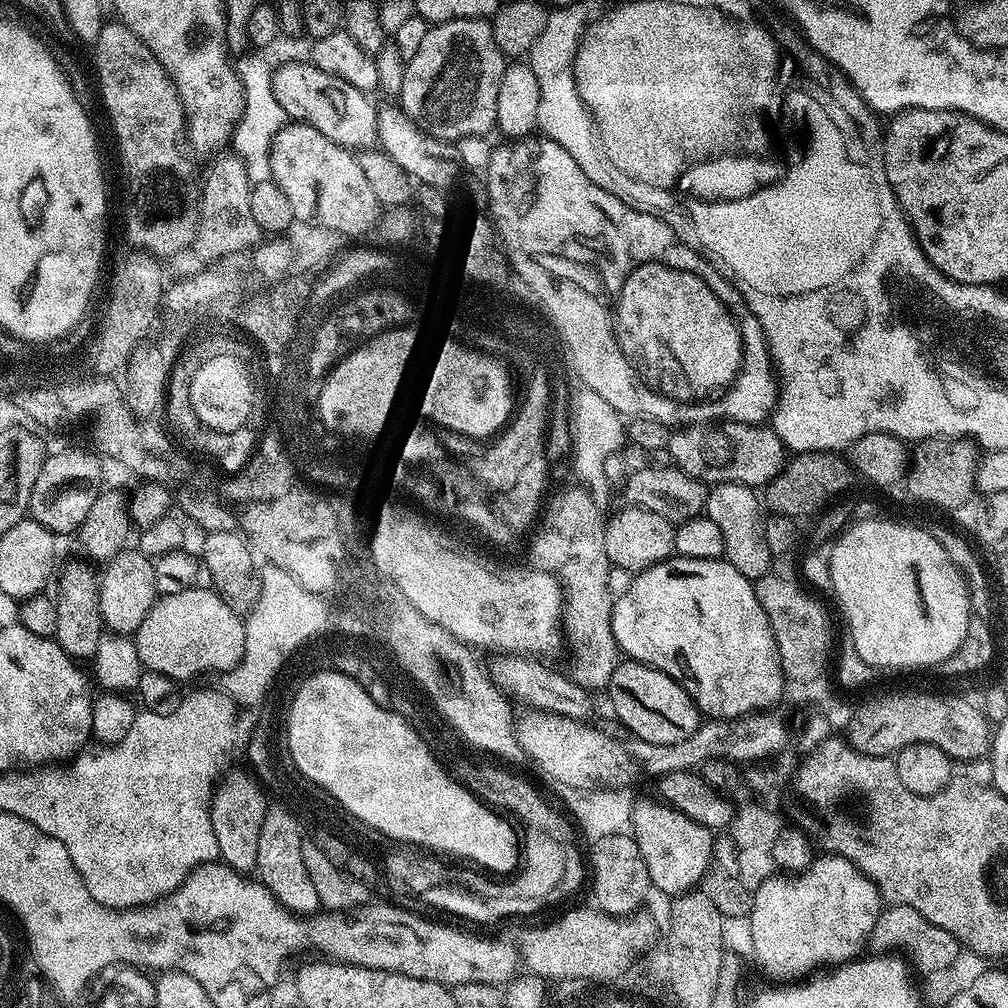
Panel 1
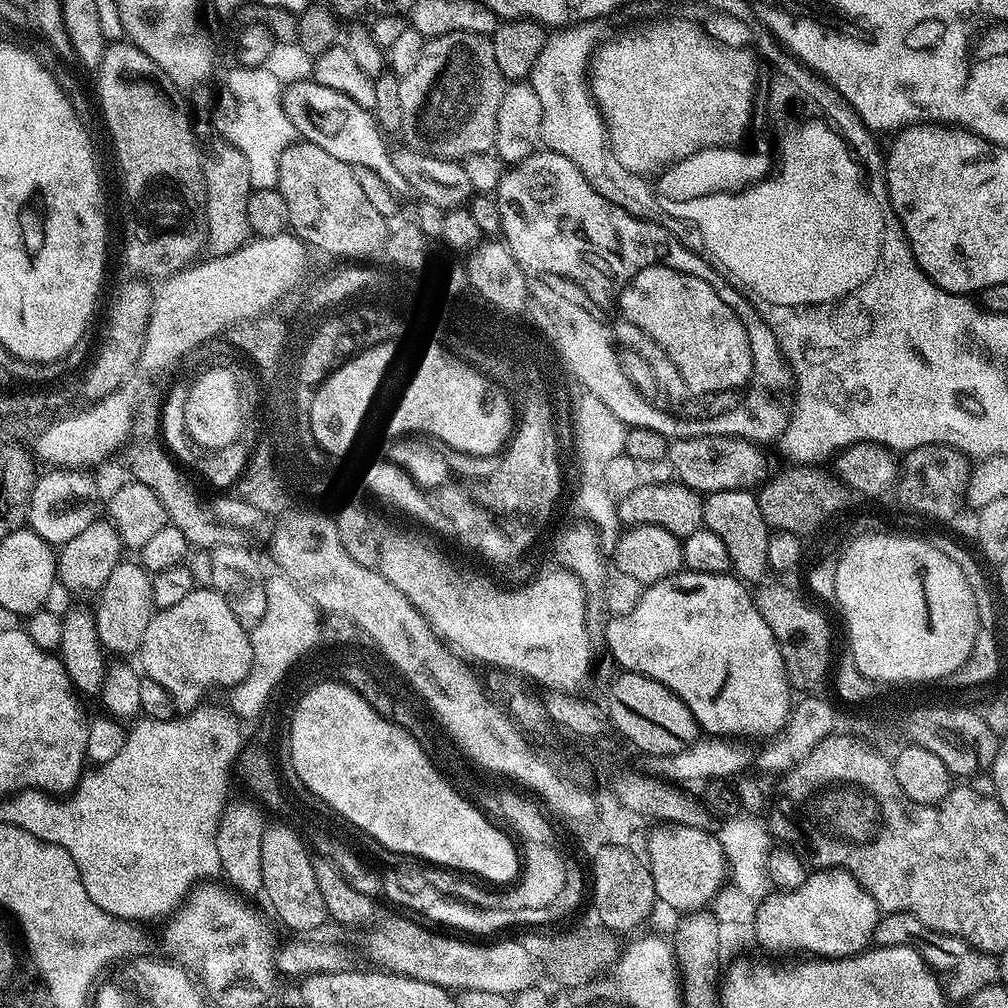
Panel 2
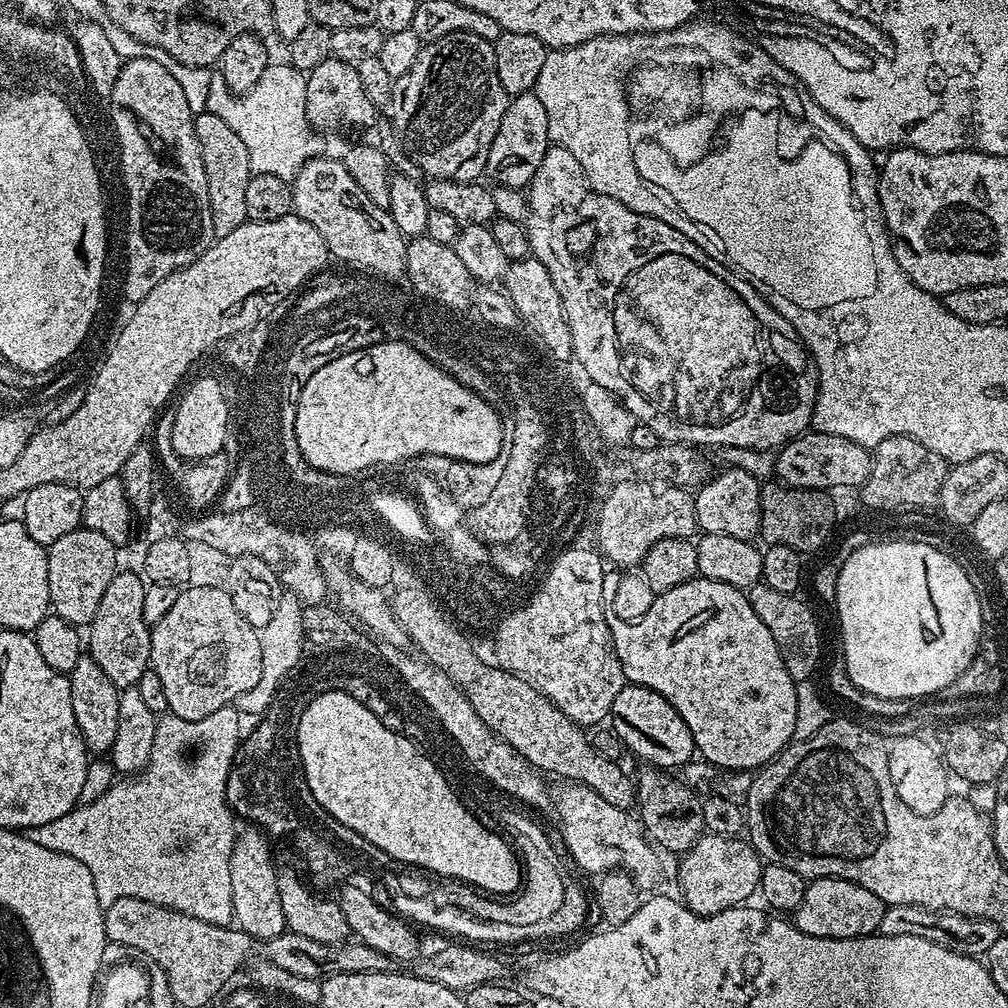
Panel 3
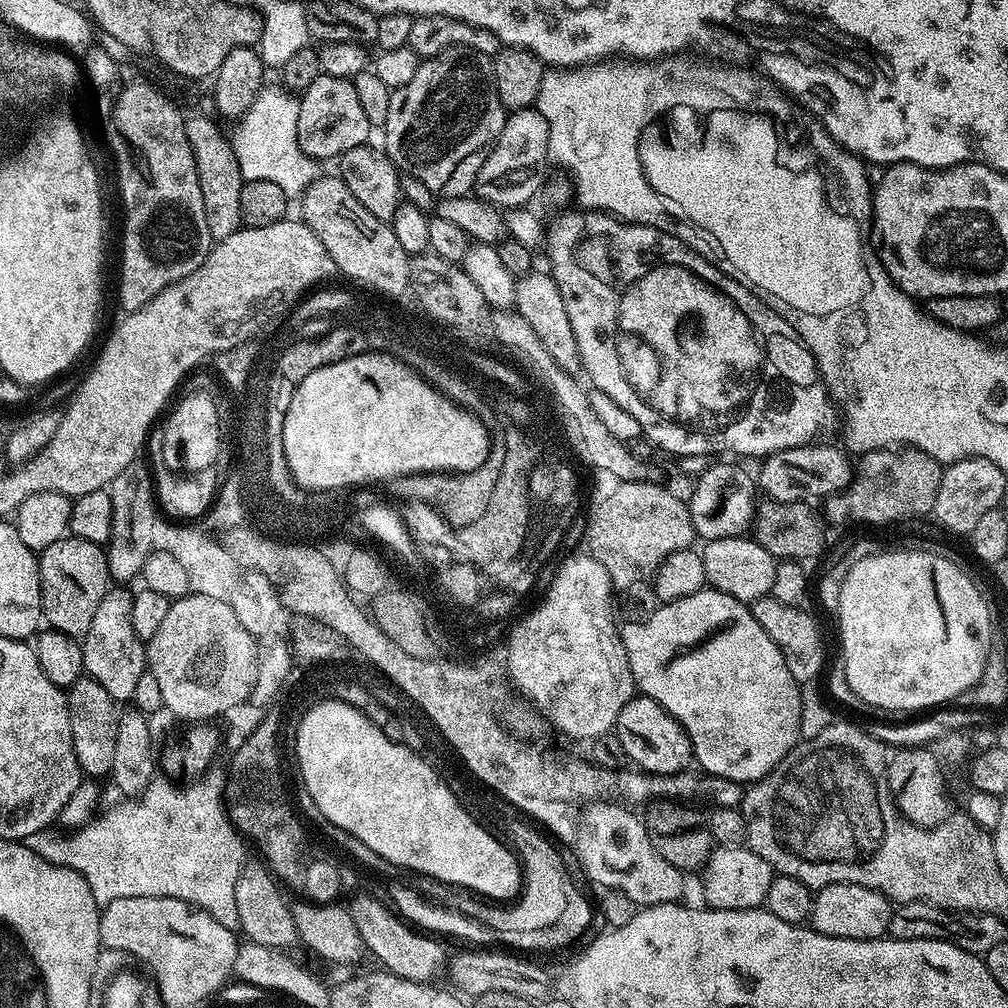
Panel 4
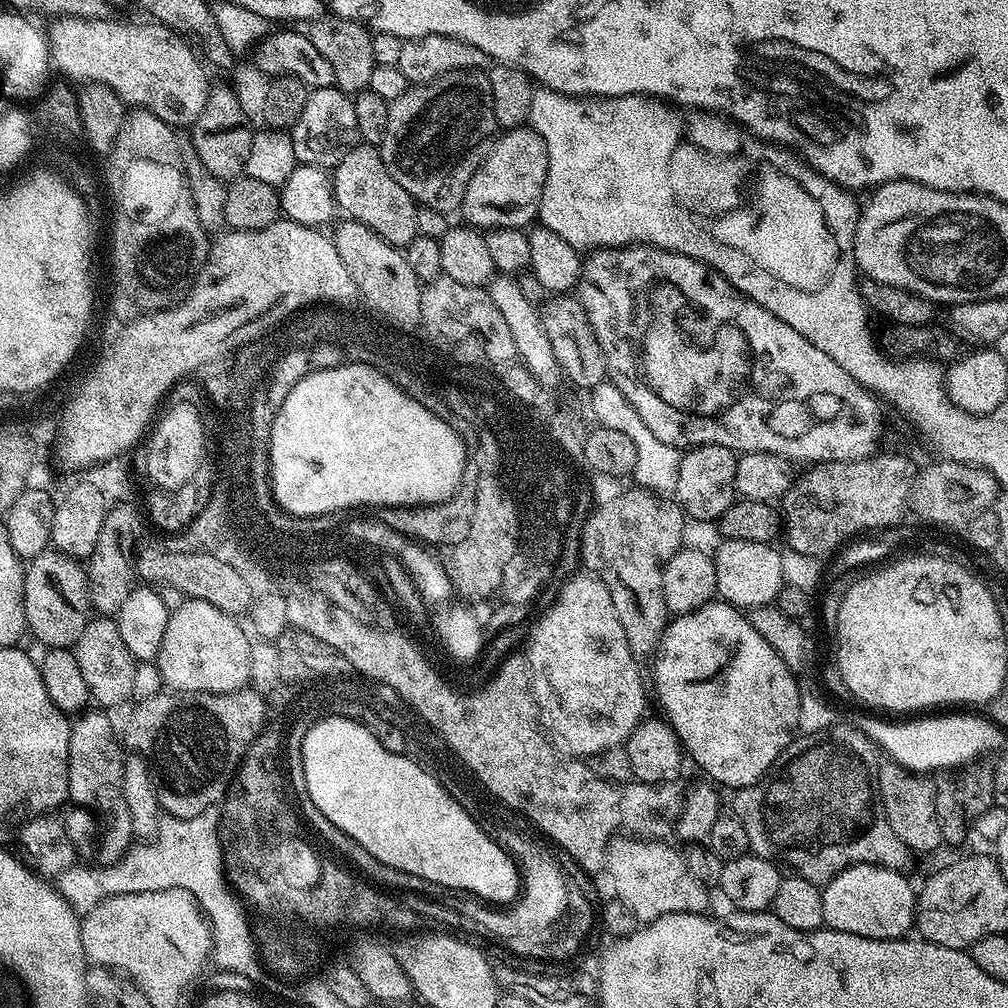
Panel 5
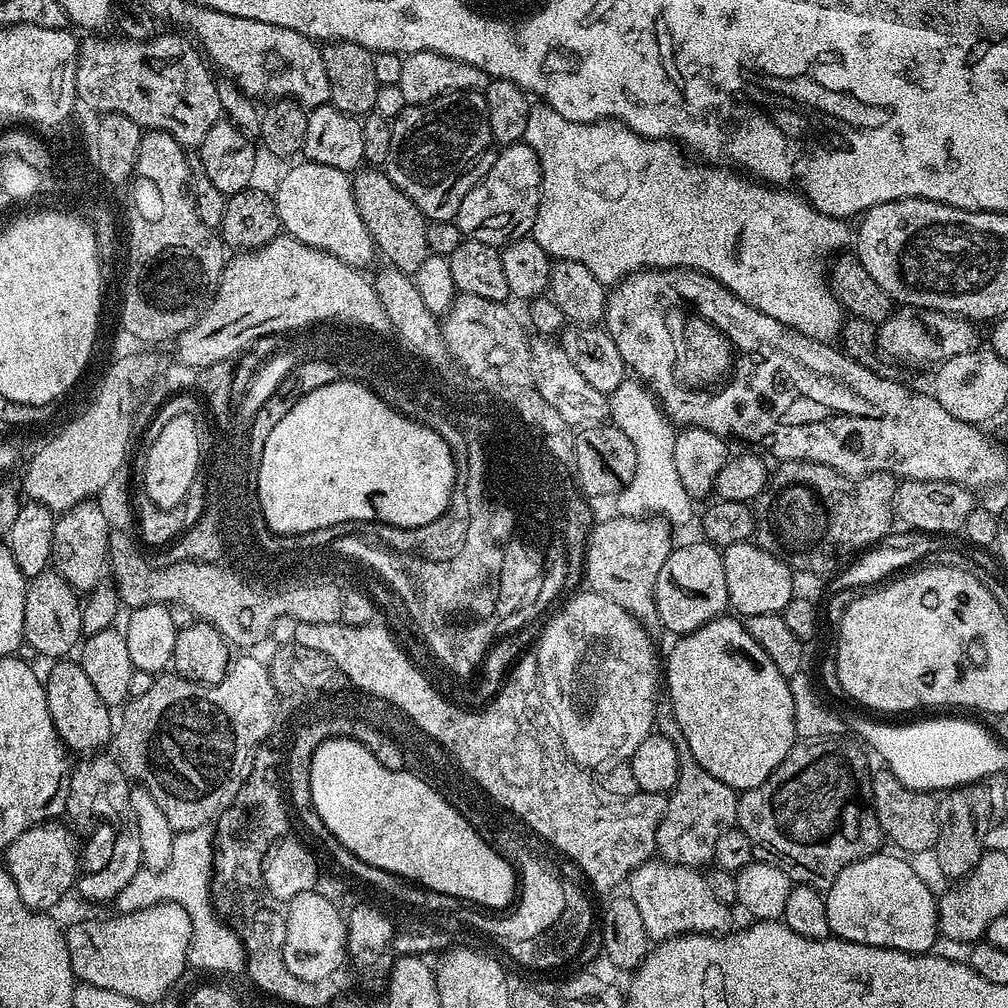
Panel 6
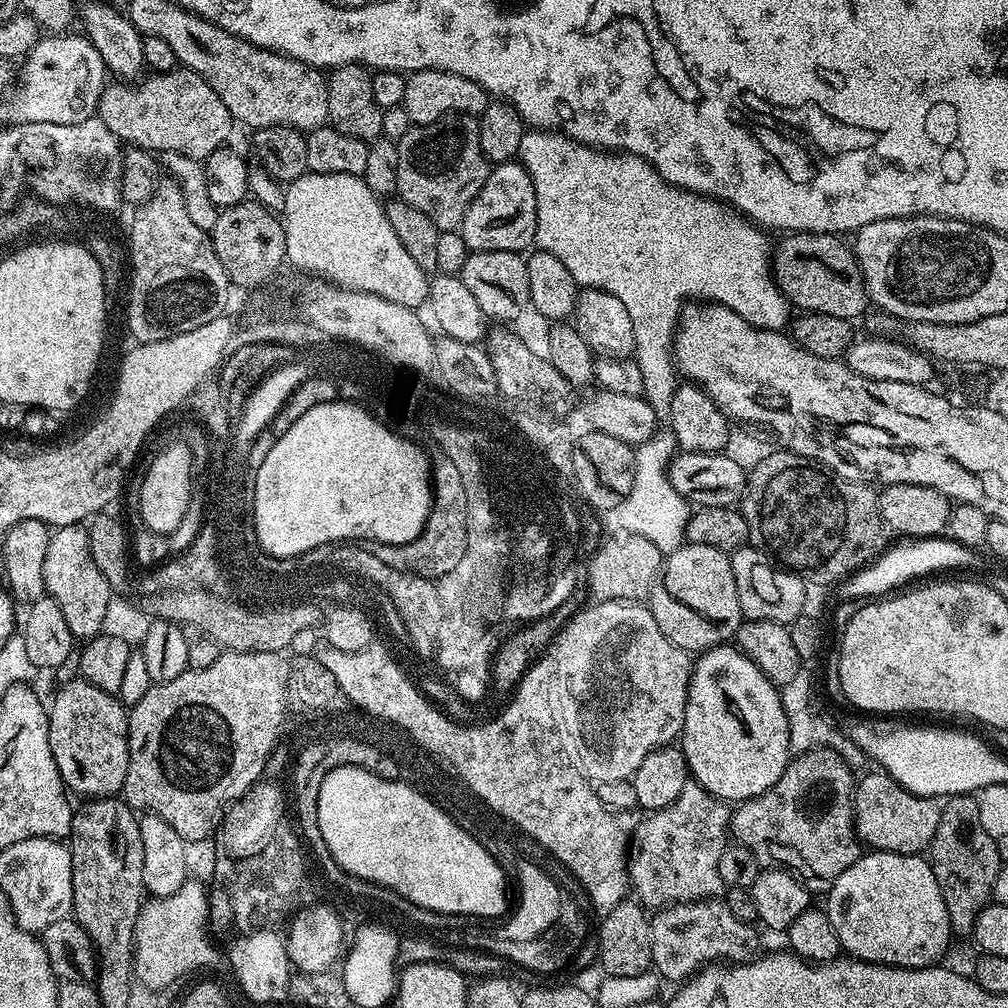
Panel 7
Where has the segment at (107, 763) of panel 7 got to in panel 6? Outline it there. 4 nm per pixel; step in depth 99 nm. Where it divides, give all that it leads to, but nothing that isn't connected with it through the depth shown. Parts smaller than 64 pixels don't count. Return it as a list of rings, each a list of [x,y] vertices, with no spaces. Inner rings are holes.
[[[60,658],[49,670],[44,680],[46,706],[50,710],[50,718],[54,722],[56,732],[60,735],[60,743],[65,749],[80,754],[92,754],[104,743],[111,741],[114,736],[114,716],[111,716],[109,705],[98,698],[94,686],[90,686],[90,678],[86,678],[86,670],[72,658]]]

